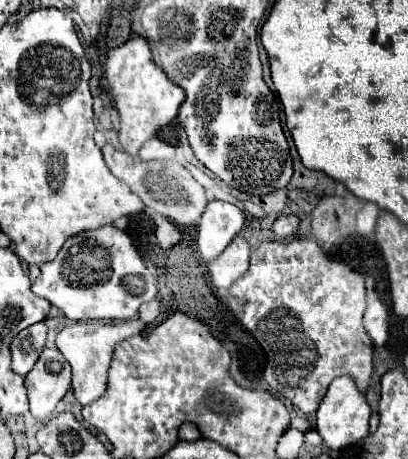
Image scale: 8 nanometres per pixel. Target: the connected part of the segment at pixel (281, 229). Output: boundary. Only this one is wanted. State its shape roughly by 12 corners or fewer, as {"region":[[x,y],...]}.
{"region":[[277,216],[273,222],[275,238],[293,236],[299,228],[299,218]]}

